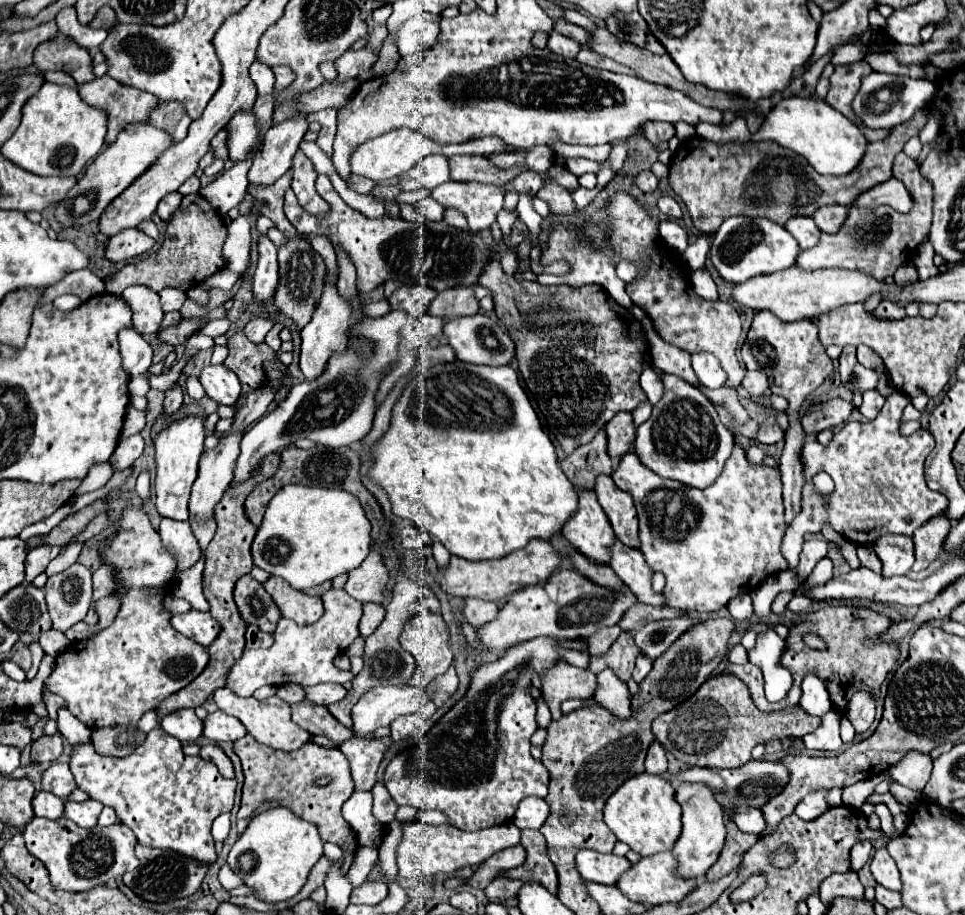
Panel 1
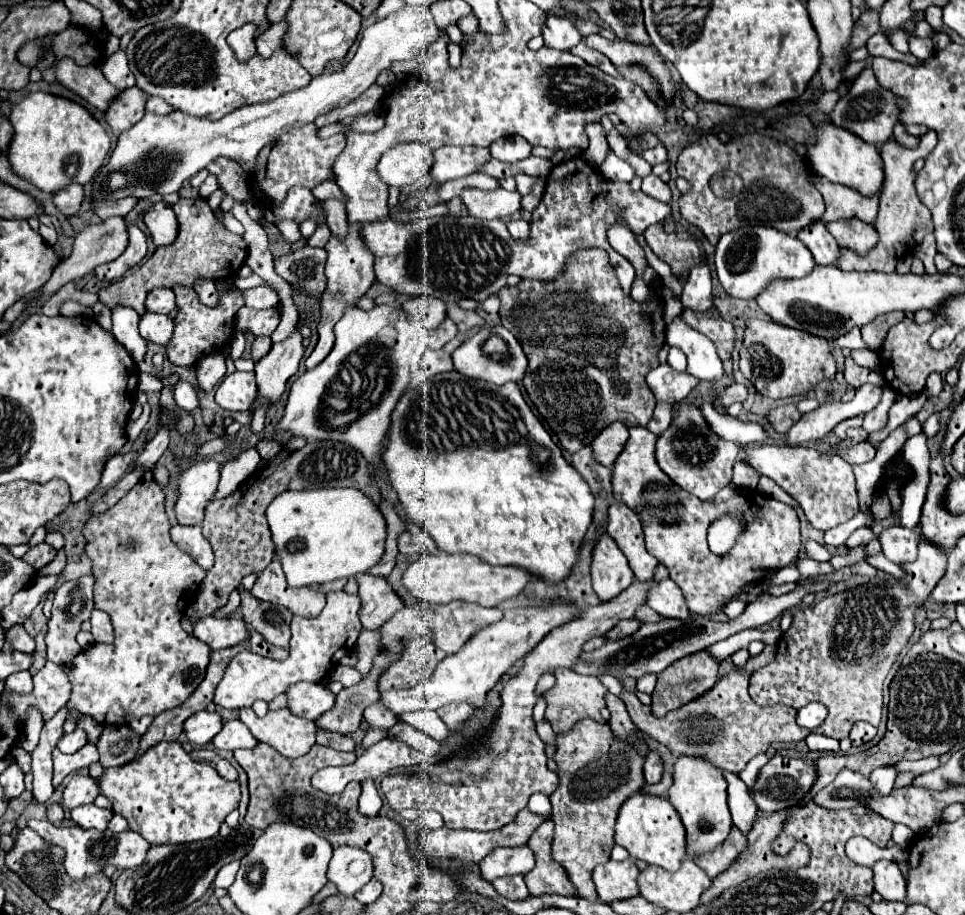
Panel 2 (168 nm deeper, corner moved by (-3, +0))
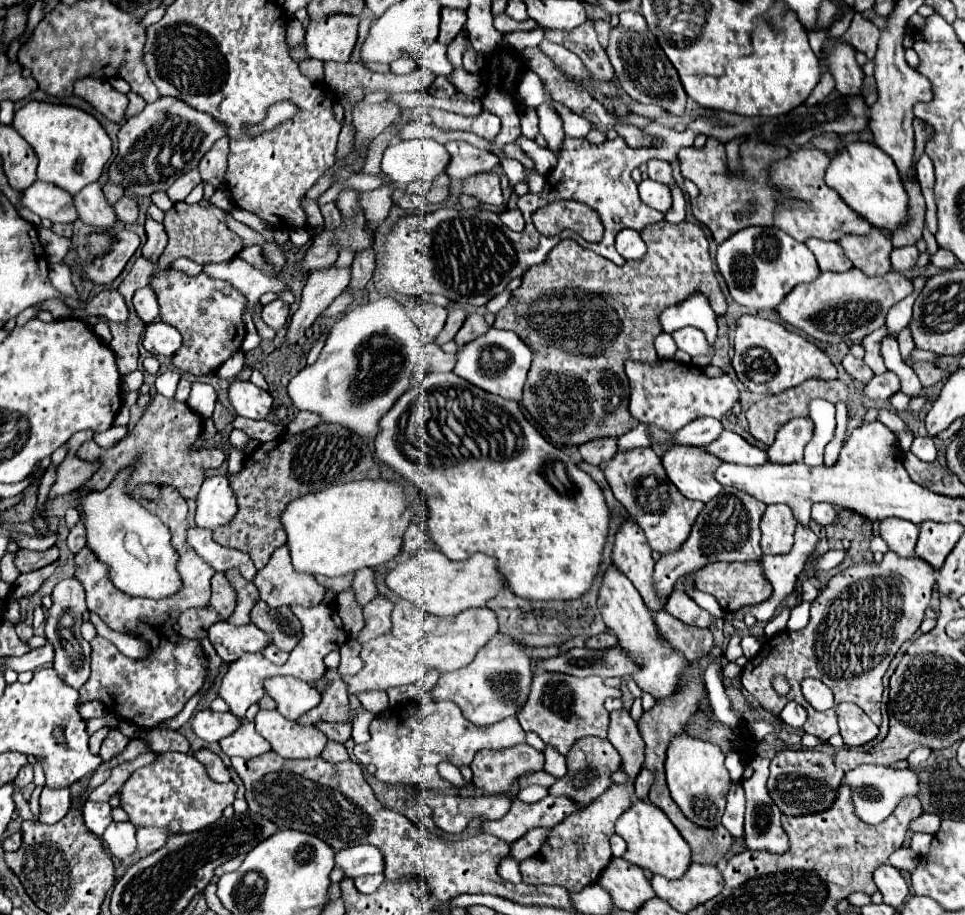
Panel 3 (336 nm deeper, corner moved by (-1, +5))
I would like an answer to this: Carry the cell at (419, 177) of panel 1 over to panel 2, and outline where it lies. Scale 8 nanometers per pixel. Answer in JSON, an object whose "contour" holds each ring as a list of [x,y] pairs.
{"contour":[[[439,147],[433,151],[435,165],[431,169],[431,179],[435,183],[445,183],[457,177],[467,177],[477,173],[491,157],[489,149],[481,147]]]}

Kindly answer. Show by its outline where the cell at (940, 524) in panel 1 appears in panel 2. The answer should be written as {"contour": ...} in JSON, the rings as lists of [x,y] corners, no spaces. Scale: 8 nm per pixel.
{"contour":[[[921,541],[917,561],[901,565],[905,569],[905,577],[897,579],[899,587],[895,587],[893,581],[885,581],[883,585],[857,585],[849,591],[823,597],[821,601],[805,609],[797,609],[791,627],[783,635],[783,649],[779,639],[775,659],[769,665],[757,669],[749,679],[749,695],[753,697],[753,701],[763,707],[783,703],[793,709],[801,709],[801,705],[807,705],[811,701],[823,703],[829,715],[825,723],[813,729],[811,733],[827,735],[839,741],[849,735],[849,729],[855,721],[867,721],[877,727],[881,721],[883,681],[901,649],[911,639],[915,631],[915,611],[929,599],[933,587],[945,573],[945,565],[947,555],[941,553],[939,547]]]}

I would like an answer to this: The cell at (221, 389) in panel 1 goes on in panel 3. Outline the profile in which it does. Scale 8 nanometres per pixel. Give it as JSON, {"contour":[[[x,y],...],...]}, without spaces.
{"contour":[[[233,380],[227,390],[229,402],[239,416],[263,420],[273,410],[273,398],[249,380]]]}

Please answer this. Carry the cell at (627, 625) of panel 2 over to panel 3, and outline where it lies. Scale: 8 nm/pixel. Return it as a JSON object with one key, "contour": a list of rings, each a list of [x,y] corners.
{"contour":[[[603,632],[603,634],[597,634],[597,636],[591,636],[587,640],[587,646],[589,648],[609,648],[609,646],[615,646],[617,644],[617,638],[615,634],[611,632]]]}

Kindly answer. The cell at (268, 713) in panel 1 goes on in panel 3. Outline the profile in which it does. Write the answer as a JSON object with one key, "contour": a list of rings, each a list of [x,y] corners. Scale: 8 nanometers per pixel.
{"contour":[[[259,710],[255,730],[271,744],[273,752],[283,758],[315,758],[327,742],[327,736],[315,730],[315,726],[291,722],[277,710]]]}

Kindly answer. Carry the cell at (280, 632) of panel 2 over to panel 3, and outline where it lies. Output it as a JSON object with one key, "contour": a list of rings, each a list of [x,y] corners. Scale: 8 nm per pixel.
{"contour":[[[257,600],[251,610],[251,622],[269,634],[273,644],[285,652],[291,652],[299,642],[301,626],[287,606],[271,608],[263,600]]]}

